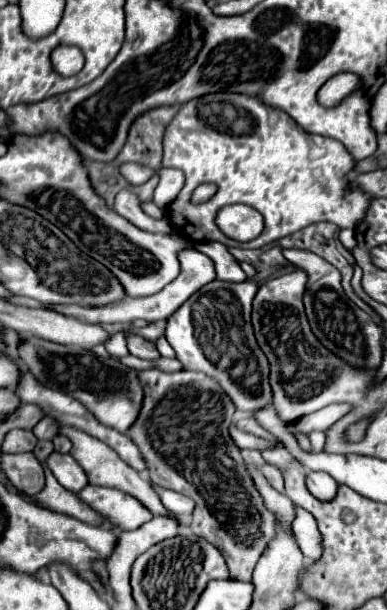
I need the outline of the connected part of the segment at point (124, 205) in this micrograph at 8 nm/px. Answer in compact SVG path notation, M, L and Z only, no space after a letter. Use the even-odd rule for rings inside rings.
M123 189L123 191L117 193L113 209L115 209L121 217L125 217L127 221L131 221L133 225L137 225L137 227L143 229L143 231L171 233L171 223L169 223L169 219L157 221L157 219L145 215L145 213L141 211L141 203L139 203L137 195L135 195L133 191L129 191L129 189Z

